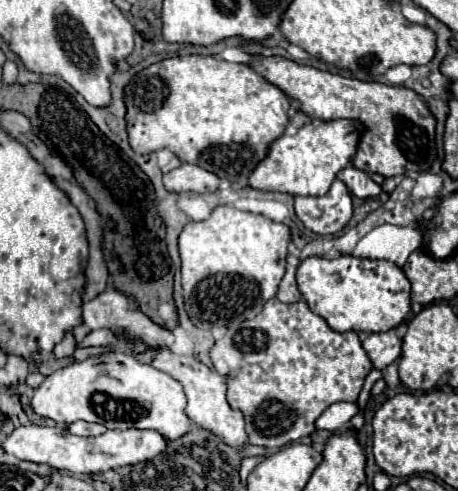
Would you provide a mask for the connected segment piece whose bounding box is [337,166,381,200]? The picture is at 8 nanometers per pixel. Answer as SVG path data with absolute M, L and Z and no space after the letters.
M347 166L337 174L337 178L351 190L353 196L367 200L367 198L377 198L381 194L381 186L377 186L367 172L357 170L355 166Z

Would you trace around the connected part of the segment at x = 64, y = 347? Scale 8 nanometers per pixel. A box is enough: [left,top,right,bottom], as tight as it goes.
[53,332,75,358]

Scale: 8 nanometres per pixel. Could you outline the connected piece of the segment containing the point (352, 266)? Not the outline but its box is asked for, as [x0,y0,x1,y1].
[297,256,413,332]

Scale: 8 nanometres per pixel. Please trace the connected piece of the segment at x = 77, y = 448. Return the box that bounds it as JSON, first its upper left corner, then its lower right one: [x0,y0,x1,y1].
[1,426,167,474]

